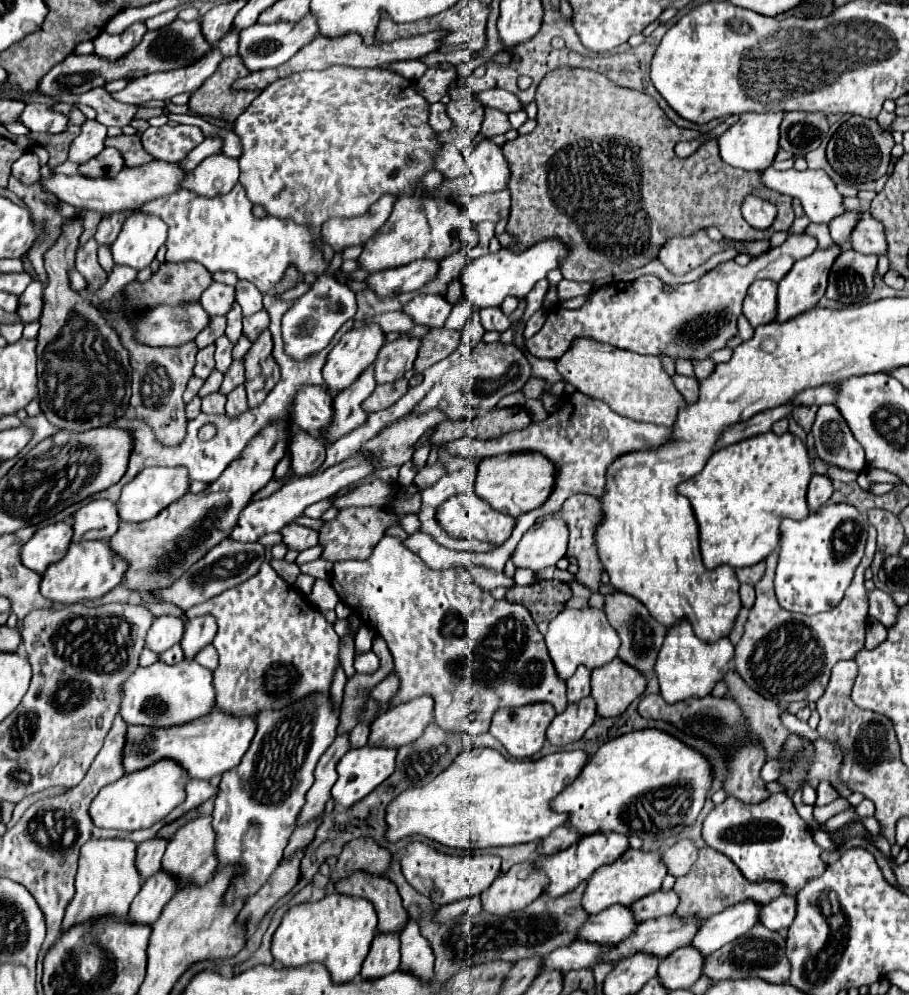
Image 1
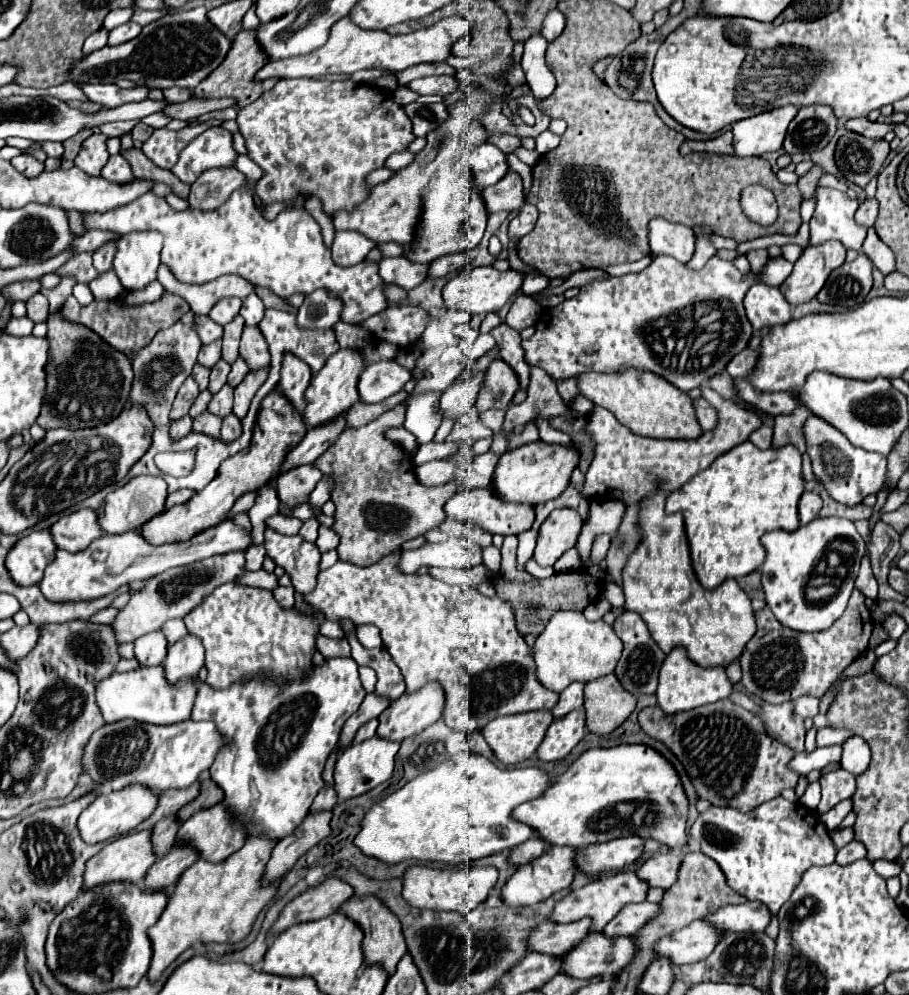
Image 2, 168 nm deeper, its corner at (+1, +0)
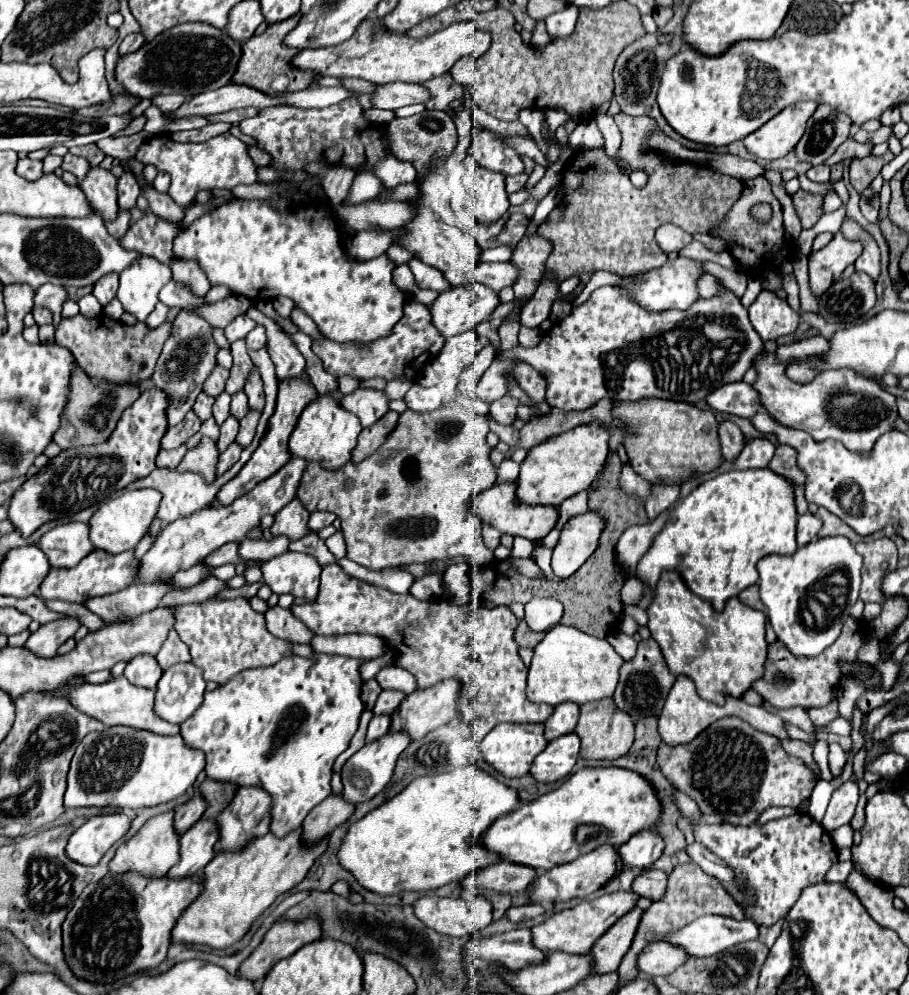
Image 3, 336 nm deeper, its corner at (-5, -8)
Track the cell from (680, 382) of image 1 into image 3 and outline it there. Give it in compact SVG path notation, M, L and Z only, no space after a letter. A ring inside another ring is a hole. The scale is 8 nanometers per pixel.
M722 421L718 425L718 437L720 437L720 447L722 447L722 455L726 461L732 461L738 457L738 453L742 451L742 431L736 423L732 421Z

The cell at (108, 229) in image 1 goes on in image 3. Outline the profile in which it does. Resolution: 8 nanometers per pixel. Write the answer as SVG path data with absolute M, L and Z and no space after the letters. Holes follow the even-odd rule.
M108 273L94 285L92 293L102 305L106 305L108 301L112 301L116 297L116 291L118 291L118 275L116 273Z

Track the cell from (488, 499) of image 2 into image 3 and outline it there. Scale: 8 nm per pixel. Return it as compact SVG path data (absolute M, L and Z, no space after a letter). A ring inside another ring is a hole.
M504 483L504 485L494 485L488 491L482 491L480 495L474 497L472 501L472 509L470 509L476 517L480 517L482 523L492 525L494 529L498 529L502 535L512 535L512 537L526 537L532 541L542 539L544 535L548 535L552 531L552 527L556 525L556 507L548 507L548 505L524 505L520 501L516 501L516 493L514 493L514 483Z

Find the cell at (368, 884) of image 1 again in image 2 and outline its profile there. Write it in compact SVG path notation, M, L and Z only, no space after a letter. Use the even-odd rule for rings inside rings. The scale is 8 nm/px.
M362 897L362 899L348 899L344 905L344 915L350 917L364 933L362 939L362 953L364 953L364 965L380 965L388 977L394 975L394 969L398 961L406 955L406 943L402 937L402 927L394 913L390 913L376 897Z

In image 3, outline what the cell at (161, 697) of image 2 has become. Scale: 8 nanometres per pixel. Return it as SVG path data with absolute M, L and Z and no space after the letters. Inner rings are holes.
M122 675L122 677L110 679L100 685L86 683L82 687L76 687L68 693L68 699L72 703L76 703L76 707L82 713L88 713L88 715L100 719L106 727L126 725L126 727L134 727L134 729L146 729L146 731L152 731L158 735L178 735L180 725L172 725L154 713L154 695L156 695L156 689L136 687L130 681L126 681L126 677Z

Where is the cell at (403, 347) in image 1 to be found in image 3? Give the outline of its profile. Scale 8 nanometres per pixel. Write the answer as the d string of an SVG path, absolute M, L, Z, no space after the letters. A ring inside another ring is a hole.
M356 389L354 393L344 395L344 405L360 417L362 427L368 427L390 409L390 399L378 389Z

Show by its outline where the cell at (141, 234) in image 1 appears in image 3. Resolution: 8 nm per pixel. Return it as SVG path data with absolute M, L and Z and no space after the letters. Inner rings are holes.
M140 255L120 273L118 299L138 321L146 321L158 303L160 289L168 281L172 281L172 271L166 263L150 255Z

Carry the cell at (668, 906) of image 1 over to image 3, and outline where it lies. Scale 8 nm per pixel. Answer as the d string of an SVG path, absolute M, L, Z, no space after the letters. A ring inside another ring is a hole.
M634 907L628 911L622 919L618 919L592 947L592 955L596 961L596 973L604 975L610 971L616 971L624 953L630 949L632 939L636 935L636 929L640 925L642 909Z

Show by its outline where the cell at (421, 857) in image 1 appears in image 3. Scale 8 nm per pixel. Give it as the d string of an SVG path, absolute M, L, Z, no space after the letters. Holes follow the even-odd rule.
M422 895L414 901L416 917L450 937L464 937L478 933L492 921L492 903L484 895L474 897L474 905L466 905L462 897L436 897Z

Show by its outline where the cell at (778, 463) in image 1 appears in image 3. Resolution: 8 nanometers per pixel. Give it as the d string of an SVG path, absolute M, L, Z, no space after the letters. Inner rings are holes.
M744 469L726 471L702 481L670 515L670 521L656 535L652 547L640 559L636 575L642 577L650 589L654 589L662 569L678 569L686 585L702 599L710 601L716 611L722 611L730 597L736 597L746 587L758 581L756 561L768 553L794 553L796 543L796 519L798 511L794 505L794 483L786 477L776 475L770 469Z

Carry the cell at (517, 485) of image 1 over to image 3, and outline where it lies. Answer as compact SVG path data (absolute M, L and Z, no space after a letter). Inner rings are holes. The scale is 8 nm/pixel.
M590 423L550 437L544 443L532 447L528 457L520 463L520 475L516 479L516 497L528 505L560 505L560 501L586 491L600 473L608 455L608 433L600 423Z

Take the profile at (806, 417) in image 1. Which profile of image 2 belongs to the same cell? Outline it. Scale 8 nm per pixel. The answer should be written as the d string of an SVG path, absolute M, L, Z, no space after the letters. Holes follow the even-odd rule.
M798 405L790 415L778 415L774 419L774 439L772 447L780 449L782 445L794 445L800 453L806 453L802 425L810 417L810 411Z

